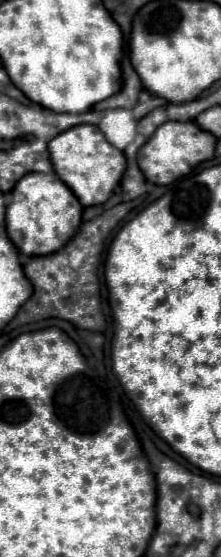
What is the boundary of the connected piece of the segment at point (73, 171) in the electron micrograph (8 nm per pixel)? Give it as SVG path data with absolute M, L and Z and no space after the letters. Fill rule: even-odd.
M77 125L69 131L63 131L49 143L49 153L55 173L71 187L71 191L81 199L85 207L105 203L127 167L123 151L109 145L105 135L95 125Z

